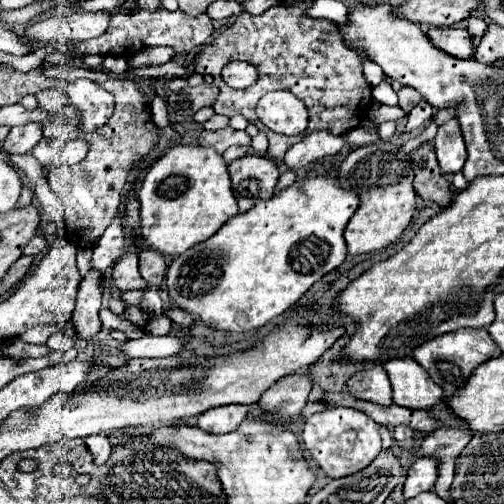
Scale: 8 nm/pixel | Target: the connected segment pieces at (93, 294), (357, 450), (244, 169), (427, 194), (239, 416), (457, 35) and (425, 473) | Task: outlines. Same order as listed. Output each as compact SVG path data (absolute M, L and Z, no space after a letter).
M91 270L81 280L77 304L71 318L77 338L93 338L101 330L101 322L99 322L99 308L103 294L101 288L103 288L103 278L95 270Z
M327 408L325 412L309 416L305 420L301 438L303 438L305 450L311 454L317 466L331 480L363 470L383 450L379 426L367 414L353 410L353 408Z
M243 156L229 164L231 188L239 202L239 212L247 212L261 200L273 196L279 170L271 158Z
M431 142L419 144L409 156L411 156L409 164L415 174L413 180L415 192L425 200L433 200L439 206L447 206L451 202L451 188L449 182L439 172L435 148L431 146Z
M219 406L211 408L205 414L197 416L197 428L209 432L209 434L227 434L237 430L237 426L245 420L249 412L249 406Z
M431 28L427 30L429 40L441 48L443 52L457 56L457 58L471 58L473 56L473 36L465 28Z
M435 456L417 458L417 462L407 472L407 480L403 488L405 498L413 498L421 492L433 490L435 480L437 480L437 458Z

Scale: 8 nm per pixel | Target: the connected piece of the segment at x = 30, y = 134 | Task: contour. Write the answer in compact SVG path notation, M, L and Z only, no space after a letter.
M21 124L21 126L13 126L9 136L3 142L3 148L9 154L25 154L29 152L39 140L41 140L43 132L39 124Z

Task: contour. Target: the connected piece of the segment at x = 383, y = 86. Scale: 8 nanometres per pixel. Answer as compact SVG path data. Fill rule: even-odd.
M381 82L379 86L373 88L373 98L381 104L387 104L387 106L397 106L397 94L395 90L391 88L389 82Z

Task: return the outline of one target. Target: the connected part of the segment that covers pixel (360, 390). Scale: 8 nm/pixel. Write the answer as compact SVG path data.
M375 364L375 368L353 374L347 380L347 392L359 400L367 400L373 404L381 404L381 406L393 404L387 372L379 364Z

